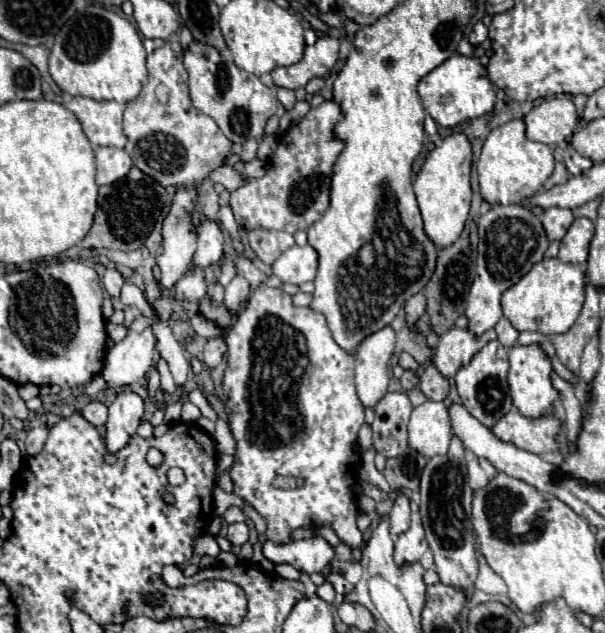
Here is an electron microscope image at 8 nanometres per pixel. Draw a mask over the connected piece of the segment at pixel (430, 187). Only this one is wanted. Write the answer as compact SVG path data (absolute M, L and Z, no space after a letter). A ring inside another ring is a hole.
M465 133L447 135L425 159L413 189L419 201L419 209L425 223L425 233L437 247L449 247L463 231L471 205L471 141Z

